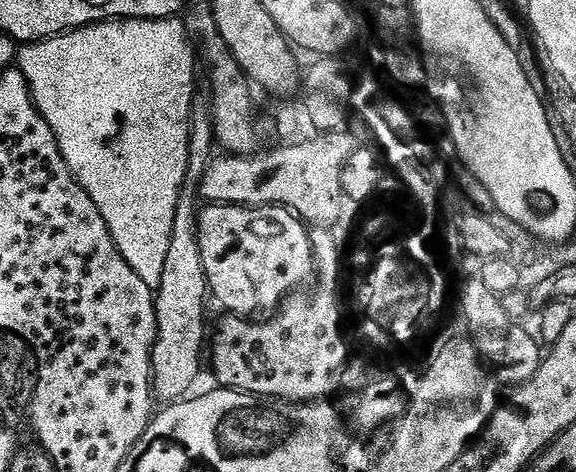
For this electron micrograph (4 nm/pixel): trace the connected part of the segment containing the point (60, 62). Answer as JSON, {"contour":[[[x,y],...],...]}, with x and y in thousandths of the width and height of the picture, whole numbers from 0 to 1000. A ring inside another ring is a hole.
{"contour":[[[297,36],[293,40],[188,40],[174,49],[156,49],[149,57],[130,57],[127,66],[109,66],[106,74],[92,74],[87,83],[75,83],[69,91],[49,91],[31,102],[31,131],[28,140],[31,148],[42,155],[42,163],[49,172],[63,231],[69,231],[76,256],[83,256],[83,265],[90,265],[90,282],[97,282],[97,299],[104,307],[104,324],[111,333],[118,358],[128,371],[130,383],[142,394],[146,409],[153,409],[153,417],[160,417],[160,434],[167,434],[167,443],[174,443],[174,460],[181,460],[181,477],[188,477],[188,494],[194,494],[194,511],[201,519],[201,528],[208,528],[215,553],[222,553],[222,561],[229,561],[229,578],[236,578],[236,587],[243,587],[243,595],[250,595],[250,604],[257,604],[262,612],[273,612],[278,604],[278,585],[285,578],[285,551],[292,538],[292,517],[299,511],[299,468],[306,468],[309,413],[316,405],[316,394],[323,390],[323,360],[330,339],[330,263],[333,258],[333,229],[339,225],[339,220],[335,222],[337,125],[340,133],[340,102],[330,76],[323,72],[321,47],[309,36]]]}

